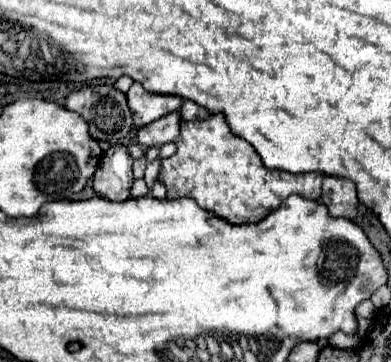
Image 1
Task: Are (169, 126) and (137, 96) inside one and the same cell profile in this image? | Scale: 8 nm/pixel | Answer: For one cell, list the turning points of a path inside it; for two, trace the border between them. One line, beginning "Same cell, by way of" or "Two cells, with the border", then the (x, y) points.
Two cells, with the border (134, 130), (144, 128), (147, 124), (152, 124), (165, 116), (172, 115), (173, 112), (178, 112)

